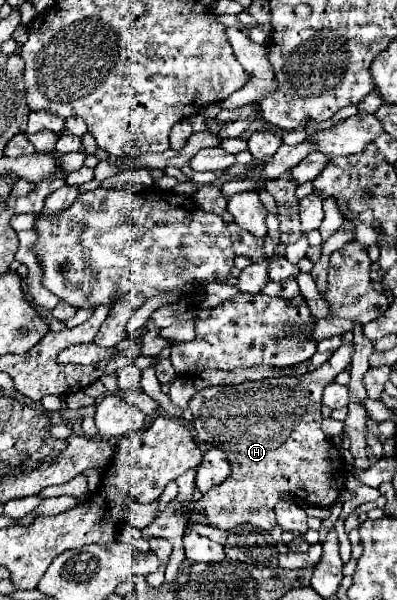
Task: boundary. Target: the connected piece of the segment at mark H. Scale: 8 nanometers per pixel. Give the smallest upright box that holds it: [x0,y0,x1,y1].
[188,342,354,530]

